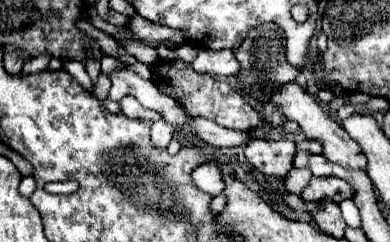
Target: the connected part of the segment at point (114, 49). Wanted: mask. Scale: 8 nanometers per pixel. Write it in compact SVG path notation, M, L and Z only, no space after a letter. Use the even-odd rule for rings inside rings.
M80 18L76 25L81 31L93 38L107 55L119 58L125 64L135 64L137 62L137 58L133 54L125 51L114 38L95 28L87 19Z

